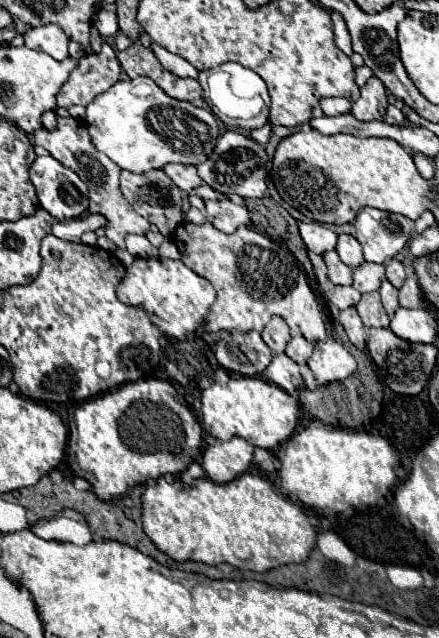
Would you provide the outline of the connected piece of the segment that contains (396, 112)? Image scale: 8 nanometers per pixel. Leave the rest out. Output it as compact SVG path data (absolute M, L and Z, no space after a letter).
M389 105L389 107L387 107L385 121L387 121L389 125L403 125L403 123L405 123L405 115L403 115L403 111L401 111L399 107Z

